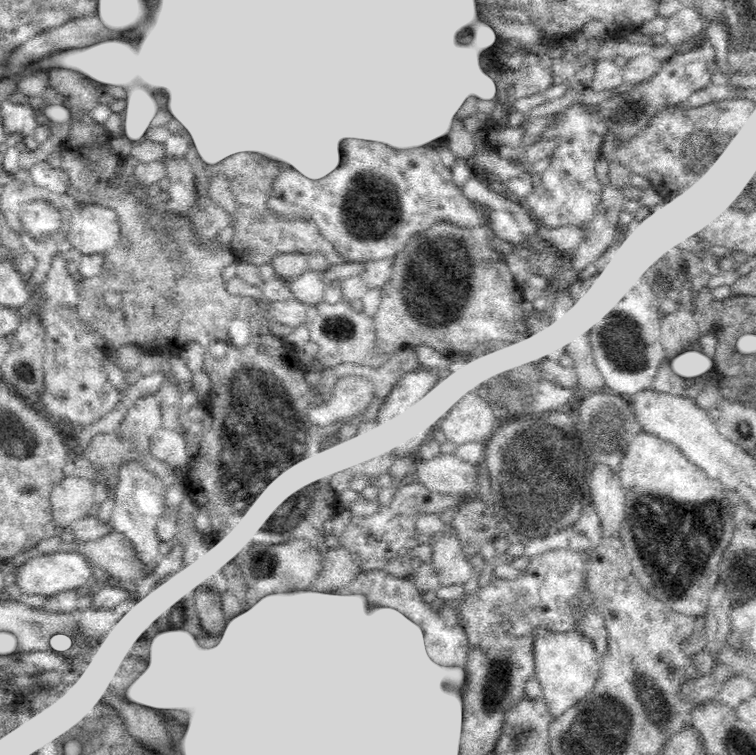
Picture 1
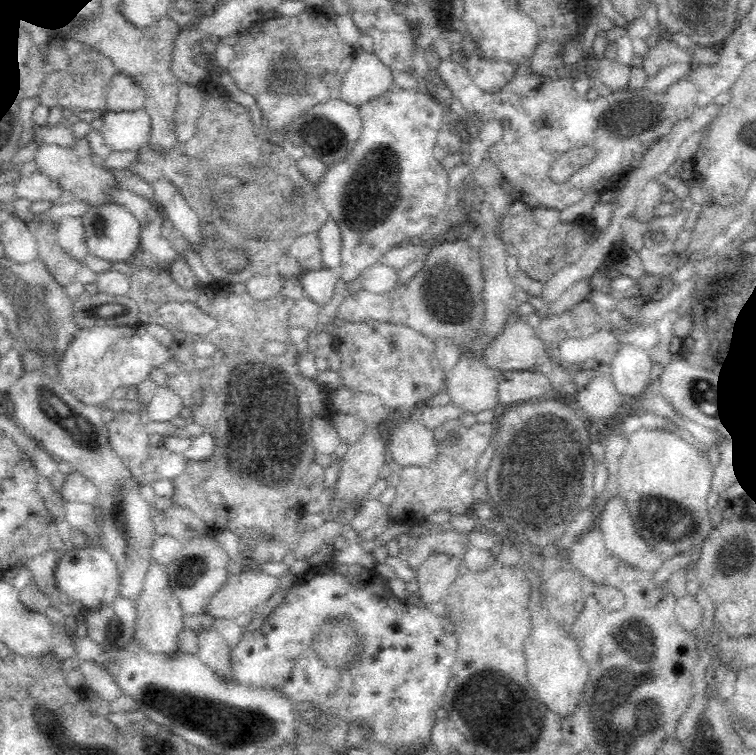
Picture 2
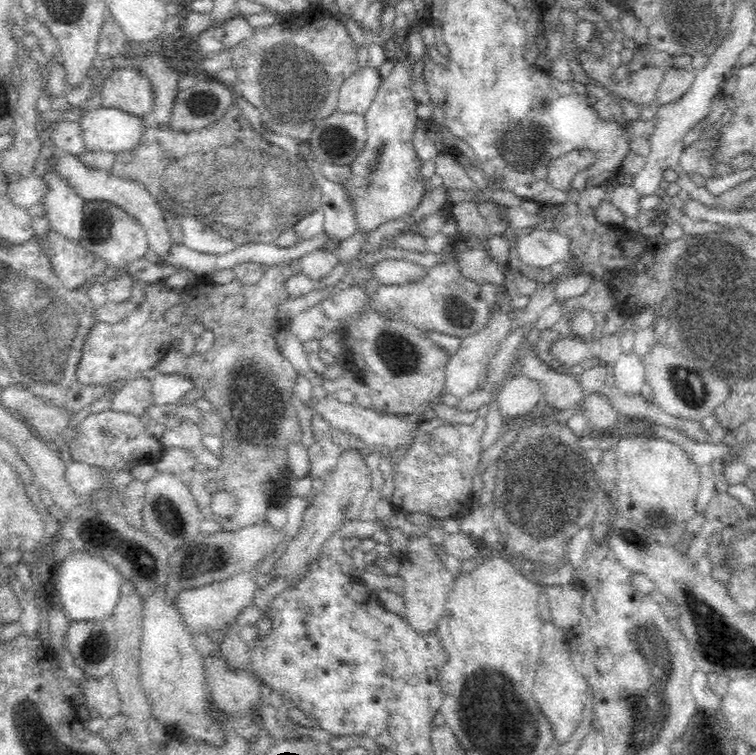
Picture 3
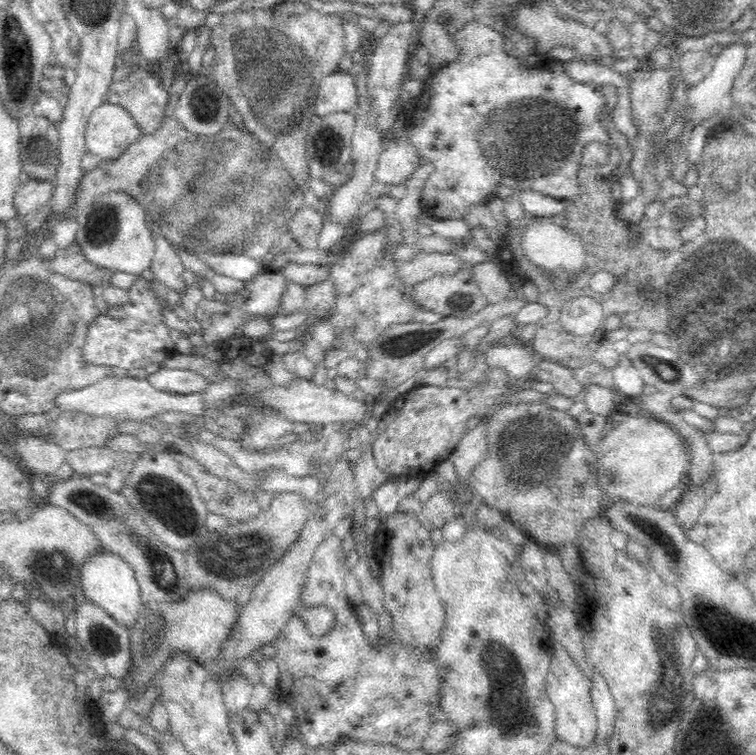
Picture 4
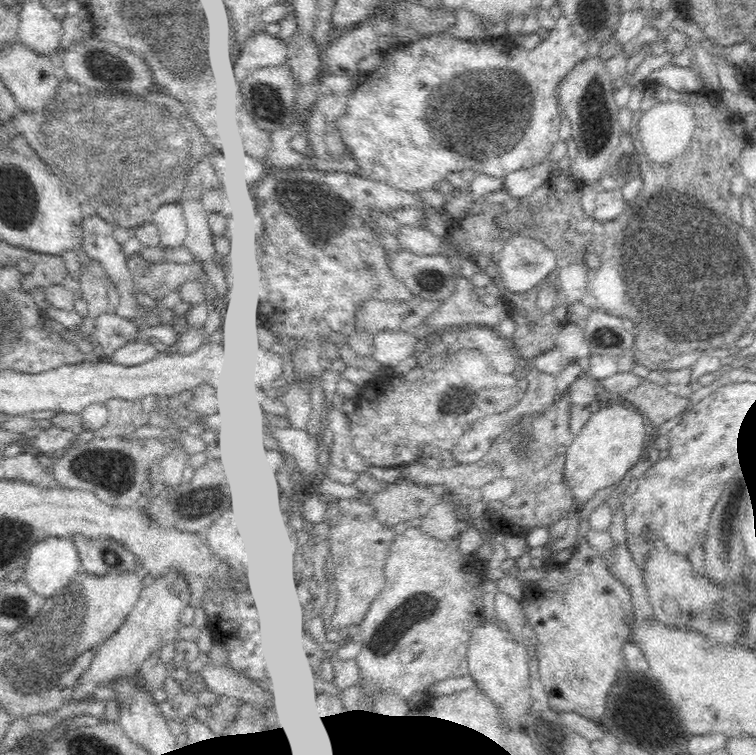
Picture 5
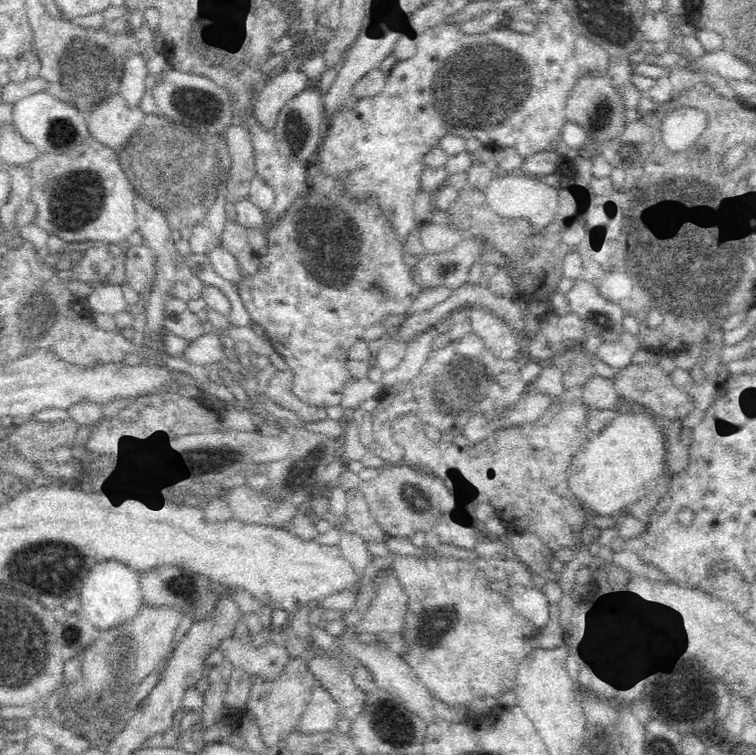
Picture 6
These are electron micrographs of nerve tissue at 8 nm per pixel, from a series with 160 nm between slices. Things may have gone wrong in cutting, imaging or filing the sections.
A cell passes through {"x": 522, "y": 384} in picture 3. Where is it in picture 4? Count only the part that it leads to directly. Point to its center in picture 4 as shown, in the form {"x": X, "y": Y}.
{"x": 517, "y": 358}

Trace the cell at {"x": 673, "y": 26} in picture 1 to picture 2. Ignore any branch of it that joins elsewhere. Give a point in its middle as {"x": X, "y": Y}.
{"x": 665, "y": 53}

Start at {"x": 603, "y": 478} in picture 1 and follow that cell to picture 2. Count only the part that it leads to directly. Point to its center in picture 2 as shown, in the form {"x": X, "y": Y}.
{"x": 621, "y": 538}

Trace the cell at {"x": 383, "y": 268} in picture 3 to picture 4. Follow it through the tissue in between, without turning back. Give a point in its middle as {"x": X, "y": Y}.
{"x": 425, "y": 266}

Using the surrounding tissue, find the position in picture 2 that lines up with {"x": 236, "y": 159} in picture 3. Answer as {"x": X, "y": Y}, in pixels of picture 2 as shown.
{"x": 232, "y": 160}

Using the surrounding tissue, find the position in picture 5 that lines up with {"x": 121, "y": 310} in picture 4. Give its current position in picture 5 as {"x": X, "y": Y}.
{"x": 63, "y": 299}

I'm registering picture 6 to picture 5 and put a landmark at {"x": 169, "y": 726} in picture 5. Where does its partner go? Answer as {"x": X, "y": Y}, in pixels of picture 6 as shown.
{"x": 226, "y": 730}

